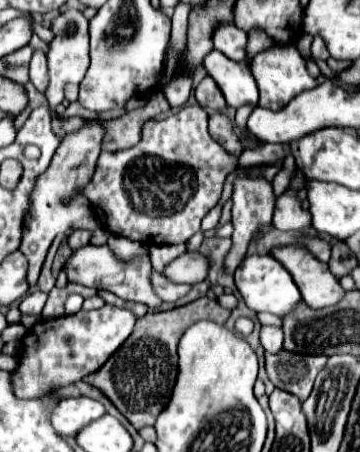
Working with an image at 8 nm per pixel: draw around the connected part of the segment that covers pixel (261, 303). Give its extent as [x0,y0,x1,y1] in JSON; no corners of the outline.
[235,254,301,316]

